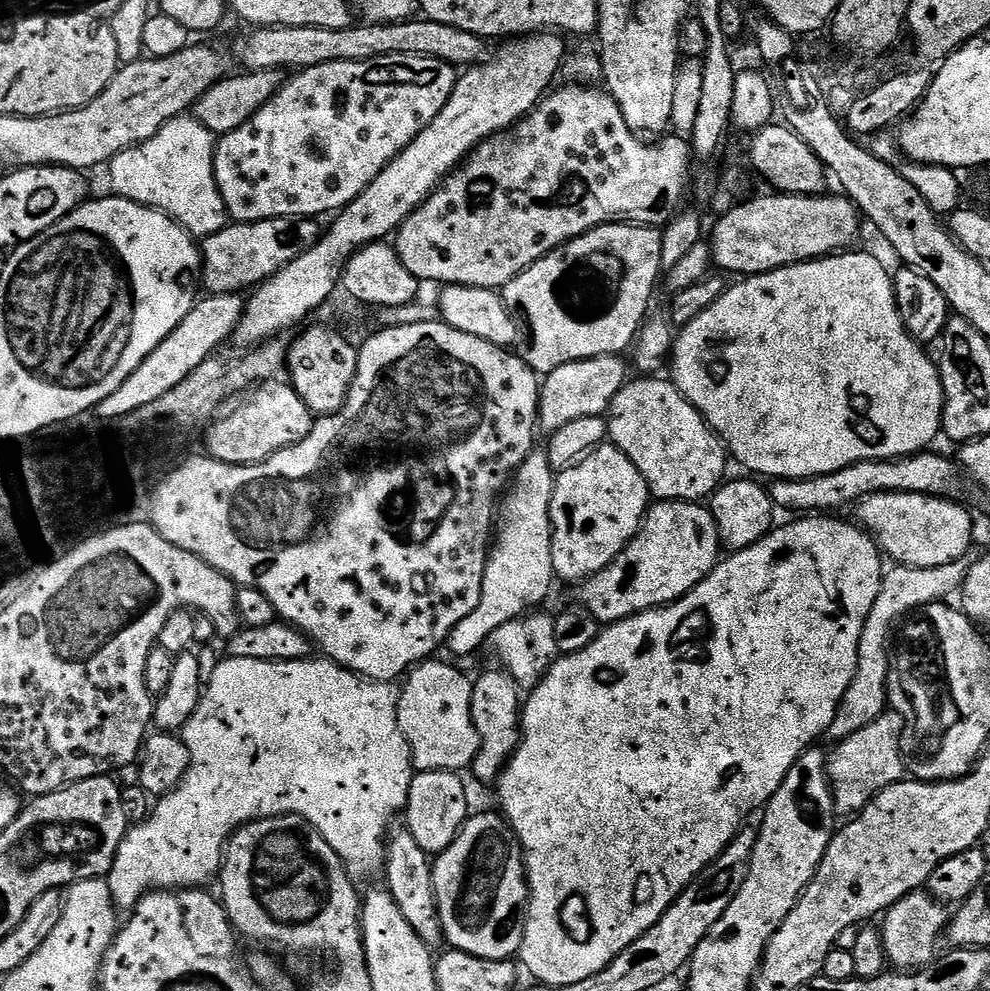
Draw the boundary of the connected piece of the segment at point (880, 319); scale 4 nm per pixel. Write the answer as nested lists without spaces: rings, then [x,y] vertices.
[[[844,250],[839,254],[808,260],[804,264],[792,264],[789,268],[775,268],[760,276],[741,279],[741,284],[725,287],[723,294],[694,322],[679,329],[672,345],[670,379],[679,392],[702,414],[713,432],[724,442],[724,447],[744,468],[757,477],[772,476],[776,480],[805,480],[842,470],[851,464],[867,460],[901,460],[903,456],[915,456],[917,452],[931,449],[942,432],[944,419],[944,387],[940,381],[937,361],[924,353],[925,345],[915,340],[906,330],[896,305],[893,277],[888,276],[884,264],[868,252]]]

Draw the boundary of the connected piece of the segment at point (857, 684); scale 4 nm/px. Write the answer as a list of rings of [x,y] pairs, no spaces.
[[[967,559],[955,560],[946,566],[933,568],[909,568],[892,566],[885,571],[878,590],[878,598],[874,598],[874,606],[870,606],[870,614],[862,626],[862,634],[858,642],[858,666],[846,694],[836,711],[834,722],[829,726],[826,736],[832,742],[844,740],[850,734],[862,730],[862,726],[870,726],[874,718],[878,718],[889,707],[888,702],[888,669],[890,667],[890,644],[888,635],[897,627],[901,618],[907,617],[925,604],[947,601],[961,591],[964,579],[970,567]]]

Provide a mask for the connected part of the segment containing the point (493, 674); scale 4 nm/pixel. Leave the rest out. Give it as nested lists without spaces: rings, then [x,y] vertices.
[[[495,666],[489,672],[482,673],[480,677],[475,677],[472,685],[472,717],[478,730],[480,745],[478,754],[472,759],[470,772],[473,772],[482,783],[495,785],[504,773],[504,767],[520,747],[522,739],[522,692],[508,671]]]

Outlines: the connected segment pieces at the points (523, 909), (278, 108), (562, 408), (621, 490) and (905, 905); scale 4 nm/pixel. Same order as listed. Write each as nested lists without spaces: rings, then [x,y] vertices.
[[[499,811],[480,812],[477,816],[476,813],[469,815],[468,819],[464,821],[464,825],[460,828],[460,833],[454,838],[451,846],[435,857],[432,865],[432,873],[434,874],[434,890],[438,898],[438,910],[442,918],[442,930],[444,931],[445,941],[455,951],[474,954],[478,958],[486,958],[487,960],[512,960],[519,953],[520,947],[522,946],[524,923],[528,917],[530,893],[528,890],[528,873],[524,871],[524,849],[520,847],[520,841],[516,839],[512,825],[504,819],[503,815]]]
[[[383,56],[362,62],[330,62],[297,71],[293,76],[296,76],[293,80],[292,77],[285,79],[284,85],[274,93],[270,102],[266,102],[266,106],[262,106],[262,110],[258,110],[258,114],[254,114],[245,124],[238,126],[238,130],[227,132],[225,136],[219,137],[216,141],[214,178],[218,190],[222,194],[222,202],[233,221],[249,224],[283,216],[320,218],[323,217],[323,212],[339,213],[340,209],[346,207],[347,204],[352,204],[354,198],[358,198],[358,194],[362,194],[362,190],[366,190],[366,186],[370,186],[370,182],[374,182],[374,178],[378,178],[378,174],[382,174],[384,167],[394,157],[400,155],[406,145],[414,142],[414,138],[418,138],[418,134],[434,122],[434,118],[437,118],[439,111],[446,106],[446,102],[455,88],[458,72],[453,65],[429,56]]]
[[[619,355],[575,360],[547,373],[540,385],[539,427],[543,431],[545,428],[545,433],[551,434],[566,426],[566,422],[574,422],[574,418],[604,416],[608,405],[616,396],[616,391],[626,383],[624,364],[620,360],[623,359]]]
[[[601,446],[589,452],[572,468],[556,476],[552,495],[552,570],[564,580],[583,582],[596,572],[610,566],[622,550],[640,532],[650,507],[648,484],[638,474],[634,462],[614,446]]]
[[[924,890],[911,892],[883,913],[883,920],[880,933],[886,946],[886,954],[897,969],[923,970],[936,963],[938,950],[930,950],[930,944],[938,944],[945,935],[950,923],[950,912],[935,896]]]

